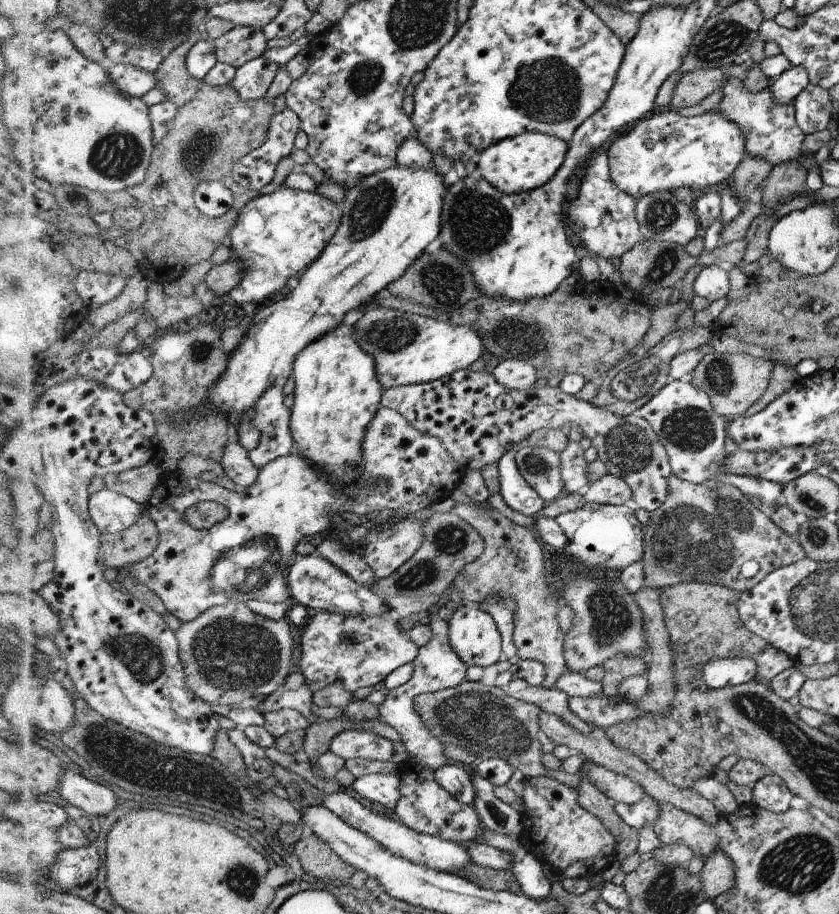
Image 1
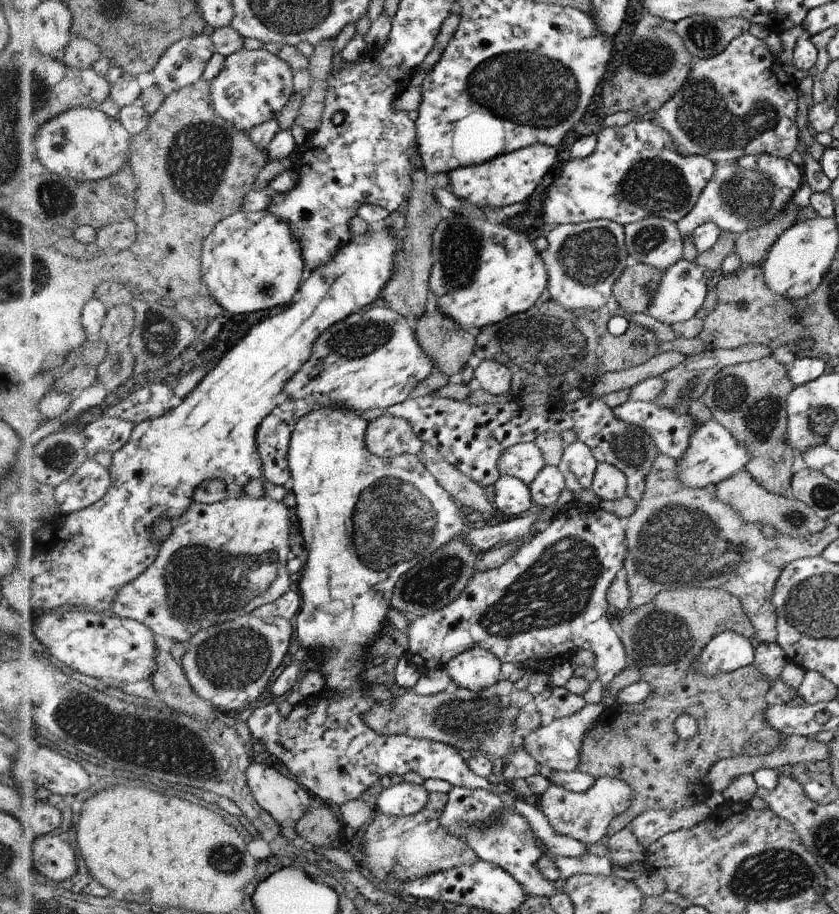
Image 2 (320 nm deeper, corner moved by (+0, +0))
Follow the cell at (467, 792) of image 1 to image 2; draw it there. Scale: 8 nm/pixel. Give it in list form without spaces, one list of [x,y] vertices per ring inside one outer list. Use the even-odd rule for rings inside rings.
[[[453,787],[447,795],[449,802],[446,803],[440,823],[452,835],[463,839],[477,853],[480,860],[503,868],[516,882],[524,886],[525,891],[531,896],[550,898],[563,892],[562,888],[556,888],[554,881],[548,880],[538,868],[538,860],[546,852],[538,846],[537,836],[533,833],[528,819],[511,809],[510,805],[506,805],[498,793],[486,789]]]

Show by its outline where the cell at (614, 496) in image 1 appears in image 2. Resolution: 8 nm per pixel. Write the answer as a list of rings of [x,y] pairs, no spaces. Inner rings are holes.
[[[598,463],[595,468],[592,492],[601,500],[616,500],[626,495],[628,478],[621,471],[610,463]]]

